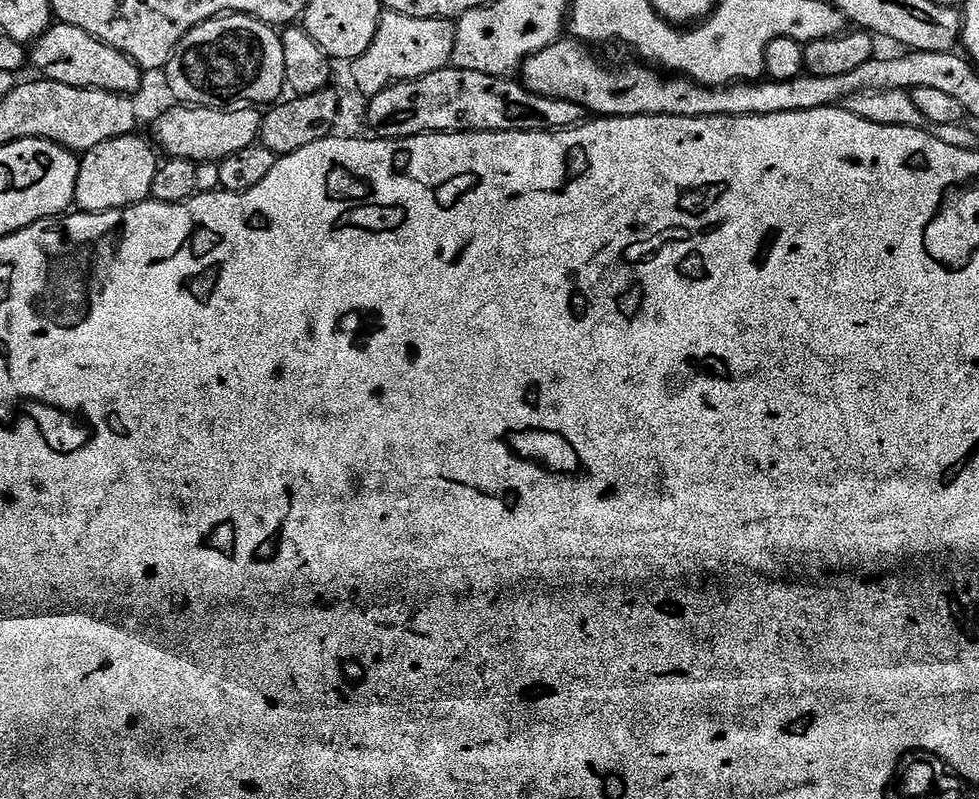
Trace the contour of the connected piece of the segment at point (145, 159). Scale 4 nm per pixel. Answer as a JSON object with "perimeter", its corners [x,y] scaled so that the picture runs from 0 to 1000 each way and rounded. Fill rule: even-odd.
{"perimeter":[[[143,168],[122,170],[85,191],[82,195],[77,259],[83,265],[111,265],[134,260],[136,255],[145,255],[152,249],[157,218],[161,218],[165,200],[156,176],[151,175],[146,175]]]}

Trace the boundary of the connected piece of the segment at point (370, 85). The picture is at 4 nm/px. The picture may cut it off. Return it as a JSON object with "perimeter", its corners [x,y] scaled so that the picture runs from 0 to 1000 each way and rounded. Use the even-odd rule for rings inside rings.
{"perimeter":[[[389,14],[386,38],[378,63],[360,76],[366,111],[375,123],[385,120],[400,105],[412,105],[414,100],[426,100],[443,88],[451,88],[462,80],[465,65],[466,36],[458,23],[415,23],[415,18]]]}

